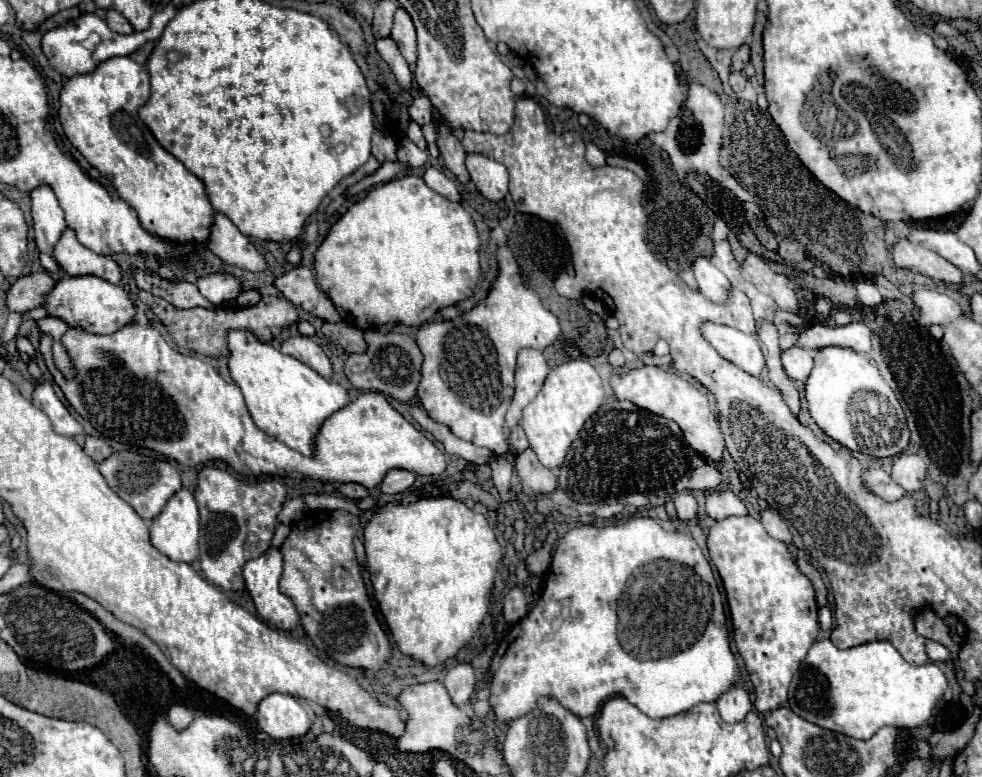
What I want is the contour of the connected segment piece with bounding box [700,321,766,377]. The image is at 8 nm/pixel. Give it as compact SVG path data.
M706 321L700 327L700 331L704 333L704 339L720 353L720 357L724 357L726 361L732 361L742 371L756 377L766 367L764 355L760 351L760 343L752 335L746 335L734 327L716 325L710 321Z

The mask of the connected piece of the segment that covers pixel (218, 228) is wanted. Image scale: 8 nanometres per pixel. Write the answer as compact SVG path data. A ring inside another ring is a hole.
M216 213L216 217L214 217L208 249L212 253L216 253L228 265L248 269L248 271L264 271L264 269L268 269L268 263L266 263L264 255L222 213Z

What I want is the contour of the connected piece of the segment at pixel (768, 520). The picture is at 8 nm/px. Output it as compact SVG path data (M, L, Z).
M770 509L762 511L762 523L764 523L766 531L768 531L774 539L780 539L780 541L784 541L784 543L790 543L790 541L792 541L790 531L788 531L788 525L786 525L786 521L780 517L780 513L770 511Z

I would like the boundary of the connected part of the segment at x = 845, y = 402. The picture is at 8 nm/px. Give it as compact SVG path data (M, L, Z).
M824 347L814 357L814 369L806 379L806 401L808 411L816 425L834 441L848 447L850 451L860 451L870 457L894 457L902 453L910 443L910 429L906 425L906 415L898 403L890 385L882 379L878 367L864 355L844 349L844 347Z

